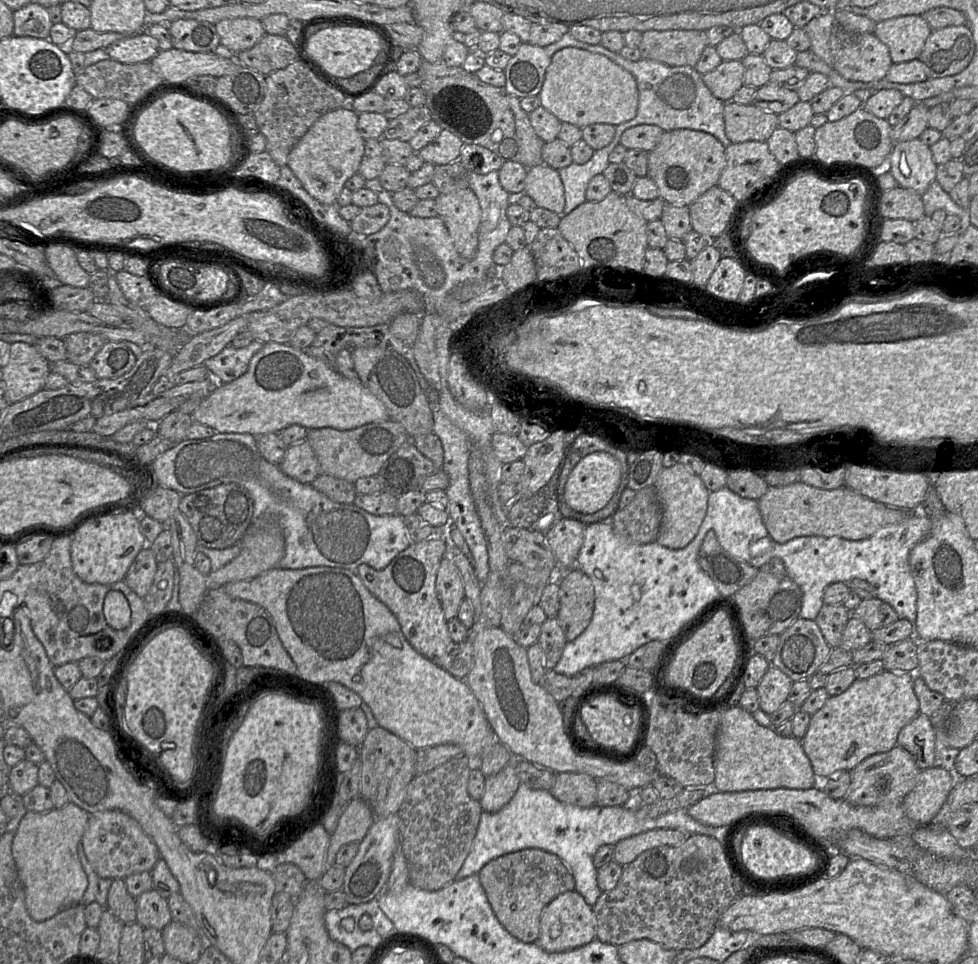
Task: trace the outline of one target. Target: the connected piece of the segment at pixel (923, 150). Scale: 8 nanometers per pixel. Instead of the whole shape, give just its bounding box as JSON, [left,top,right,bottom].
[882,138,937,195]

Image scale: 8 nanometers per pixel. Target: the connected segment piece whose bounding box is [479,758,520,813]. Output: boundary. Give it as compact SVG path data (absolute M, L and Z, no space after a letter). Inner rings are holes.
M513 758L501 771L485 778L484 793L479 801L482 810L494 813L502 809L514 796L519 785Z

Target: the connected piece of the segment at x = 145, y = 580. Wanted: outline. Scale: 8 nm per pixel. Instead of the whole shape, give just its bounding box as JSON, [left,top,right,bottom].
[124,545,158,598]

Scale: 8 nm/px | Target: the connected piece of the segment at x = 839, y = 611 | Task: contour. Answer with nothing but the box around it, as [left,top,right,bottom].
[815,604,850,648]

